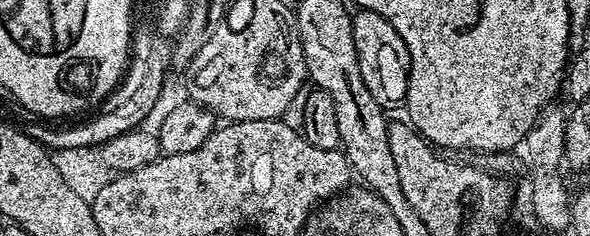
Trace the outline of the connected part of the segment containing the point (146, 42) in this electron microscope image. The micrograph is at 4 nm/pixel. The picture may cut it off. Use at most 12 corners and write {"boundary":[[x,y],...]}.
{"boundary":[[133,30],[128,68],[98,114],[70,129],[23,126],[53,150],[108,142],[152,114],[171,42]]}

